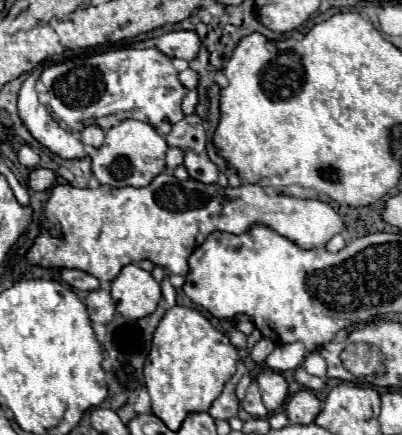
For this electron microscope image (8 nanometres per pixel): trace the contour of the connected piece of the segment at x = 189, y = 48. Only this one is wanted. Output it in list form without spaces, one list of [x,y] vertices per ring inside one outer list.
[[[172,31],[172,33],[166,33],[166,35],[154,37],[154,39],[136,41],[134,47],[138,47],[138,49],[156,47],[168,57],[192,61],[192,57],[196,57],[198,49],[200,49],[200,37],[194,31]]]

